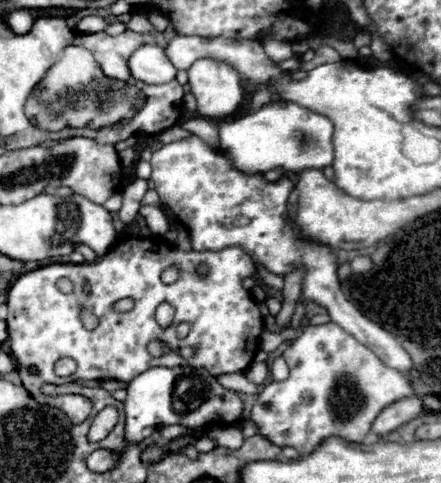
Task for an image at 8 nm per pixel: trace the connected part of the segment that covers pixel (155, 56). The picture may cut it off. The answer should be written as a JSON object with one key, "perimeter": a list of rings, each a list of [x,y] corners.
{"perimeter":[[[142,46],[130,60],[132,76],[144,84],[166,84],[176,78],[176,68],[160,46]]]}

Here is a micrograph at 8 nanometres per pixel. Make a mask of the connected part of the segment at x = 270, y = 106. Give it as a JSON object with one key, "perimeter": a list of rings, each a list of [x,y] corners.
{"perimeter":[[[268,102],[258,112],[218,122],[220,148],[232,160],[236,170],[244,174],[268,172],[282,168],[284,172],[302,172],[308,168],[326,168],[332,164],[332,122],[294,102]]]}

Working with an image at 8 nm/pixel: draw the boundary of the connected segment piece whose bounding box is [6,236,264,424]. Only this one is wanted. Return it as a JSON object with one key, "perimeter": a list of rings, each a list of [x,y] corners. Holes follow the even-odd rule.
{"perimeter":[[[160,236],[118,240],[102,258],[98,258],[92,264],[88,264],[88,262],[84,262],[84,264],[48,264],[48,266],[40,266],[40,268],[32,270],[32,272],[24,272],[22,276],[18,276],[18,280],[12,284],[12,288],[8,292],[8,318],[6,318],[8,334],[10,334],[10,350],[16,356],[16,360],[20,362],[20,370],[18,370],[20,380],[36,402],[60,408],[64,414],[68,414],[72,424],[80,424],[84,418],[90,416],[88,398],[84,398],[84,396],[48,398],[40,392],[40,386],[44,382],[52,382],[52,384],[66,384],[66,382],[74,382],[74,380],[122,380],[122,382],[130,382],[138,374],[146,372],[148,368],[184,366],[184,364],[194,366],[194,368],[206,368],[208,372],[212,372],[212,376],[220,376],[220,374],[228,374],[228,372],[242,372],[252,362],[252,358],[258,350],[260,332],[264,330],[258,304],[252,298],[252,294],[248,290],[244,290],[244,286],[242,286],[242,280],[252,276],[254,272],[256,272],[254,262],[250,260],[250,256],[242,248],[232,246],[232,248],[224,248],[220,252],[194,252],[194,250],[182,252],[176,246],[170,246]],[[200,264],[208,266],[208,274],[198,274]],[[170,266],[176,266],[180,276],[174,284],[164,284],[160,280],[160,274],[162,274],[162,270],[166,270]],[[60,278],[70,278],[74,282],[72,294],[62,294],[56,288],[56,282]],[[122,298],[132,298],[136,302],[134,308],[130,312],[124,312],[124,314],[112,312],[112,304],[122,300]],[[162,302],[168,302],[176,310],[174,322],[166,330],[162,330],[154,318],[154,312]],[[82,308],[94,312],[100,318],[98,328],[94,328],[94,330],[84,328],[82,318],[80,318]],[[180,322],[194,324],[194,328],[190,330],[190,334],[184,340],[176,338],[176,326]],[[154,338],[164,340],[172,350],[192,346],[194,354],[190,358],[182,358],[176,352],[170,352],[162,358],[152,358],[148,354],[146,346]],[[64,356],[74,358],[78,362],[78,370],[72,376],[58,380],[58,376],[54,374],[54,364],[56,364],[56,360],[60,360]]]}

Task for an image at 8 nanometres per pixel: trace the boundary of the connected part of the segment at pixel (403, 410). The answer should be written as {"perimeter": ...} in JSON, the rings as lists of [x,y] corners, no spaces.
{"perimeter":[[[414,396],[412,400],[400,400],[400,404],[392,404],[392,408],[384,408],[380,416],[372,424],[372,432],[380,438],[386,438],[390,432],[398,430],[400,426],[416,420],[422,412],[422,400]]]}

